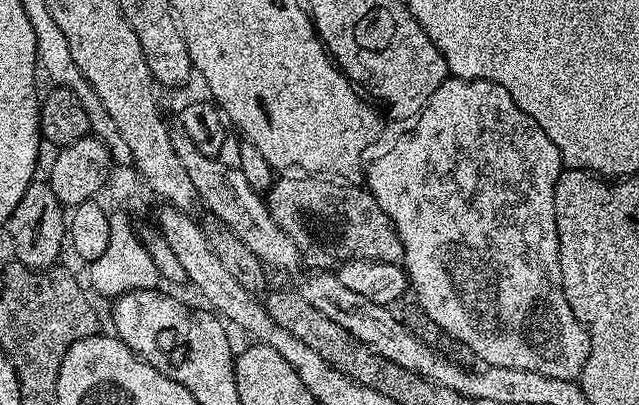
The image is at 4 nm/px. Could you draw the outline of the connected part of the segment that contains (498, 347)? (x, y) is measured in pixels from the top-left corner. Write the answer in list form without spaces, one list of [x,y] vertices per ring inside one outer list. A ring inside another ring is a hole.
[[[447,76],[440,88],[432,92],[422,113],[417,115],[417,122],[418,134],[400,139],[387,154],[380,155],[370,167],[365,167],[365,185],[400,236],[400,244],[406,257],[404,269],[408,286],[412,294],[414,290],[415,296],[418,297],[415,298],[417,305],[422,306],[424,312],[428,312],[428,316],[432,316],[432,320],[436,320],[436,324],[444,328],[444,332],[452,332],[456,340],[472,348],[479,363],[500,368],[528,368],[528,372],[544,372],[544,376],[560,376],[560,380],[581,379],[582,369],[590,351],[590,336],[587,327],[578,321],[577,314],[572,312],[572,308],[568,308],[568,300],[564,296],[560,280],[554,197],[564,163],[556,144],[552,144],[546,130],[540,128],[540,124],[536,124],[536,120],[528,116],[528,112],[521,110],[504,87],[483,78]]]

